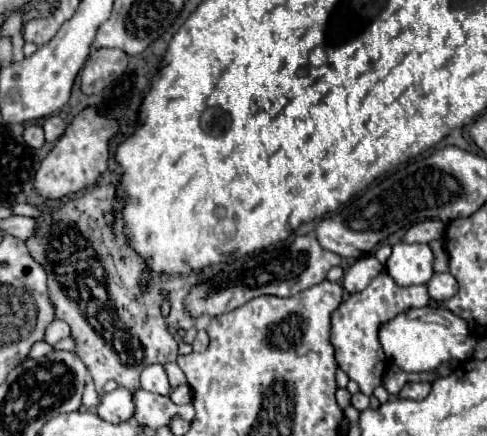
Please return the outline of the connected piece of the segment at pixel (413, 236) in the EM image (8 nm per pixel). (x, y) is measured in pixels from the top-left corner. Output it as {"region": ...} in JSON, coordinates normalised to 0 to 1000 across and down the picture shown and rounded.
{"region":[[[873,505],[860,509],[852,518],[844,518],[828,550],[832,555],[885,555],[885,550],[901,550],[914,541],[914,514],[906,505]]]}

